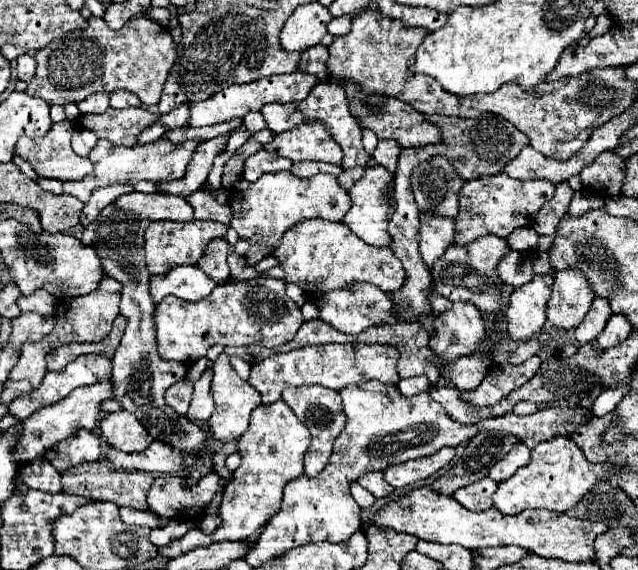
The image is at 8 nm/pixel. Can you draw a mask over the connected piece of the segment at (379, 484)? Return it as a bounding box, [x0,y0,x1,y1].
[359,471,393,497]

